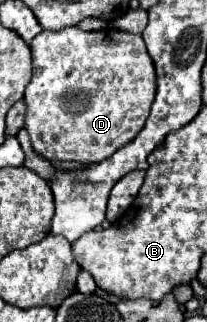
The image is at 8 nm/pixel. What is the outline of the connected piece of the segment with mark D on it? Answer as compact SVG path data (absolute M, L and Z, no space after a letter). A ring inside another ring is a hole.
M81 28L43 30L31 40L33 78L25 90L27 118L25 128L31 136L35 152L53 162L75 160L93 164L109 158L129 144L145 126L151 104L155 100L155 66L145 48L141 34L129 34L117 28L85 32Z

